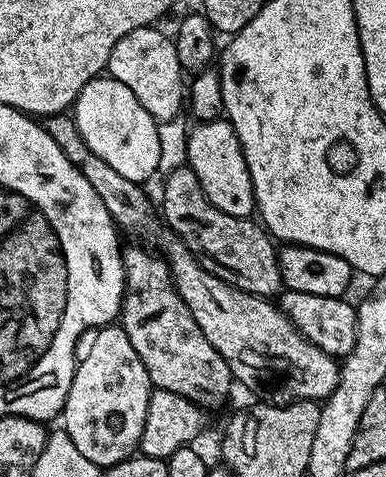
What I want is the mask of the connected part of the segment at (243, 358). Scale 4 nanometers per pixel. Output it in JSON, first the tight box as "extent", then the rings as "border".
{"extent":[44,113,341,401],"border":[[[69,113],[51,115],[44,120],[45,132],[63,149],[63,153],[91,181],[91,189],[107,205],[113,222],[122,232],[130,231],[141,235],[140,242],[148,245],[154,252],[169,264],[173,274],[173,287],[183,297],[195,325],[203,329],[203,337],[215,345],[215,353],[227,361],[234,380],[238,384],[253,383],[260,371],[274,371],[277,375],[286,375],[291,382],[297,383],[293,391],[298,400],[311,399],[324,401],[337,388],[341,376],[338,360],[332,355],[323,353],[285,316],[276,302],[264,295],[252,295],[219,277],[207,273],[193,251],[185,242],[165,225],[158,208],[145,196],[145,187],[135,181],[129,181],[122,174],[115,172],[87,147],[80,136],[74,116]]]}

